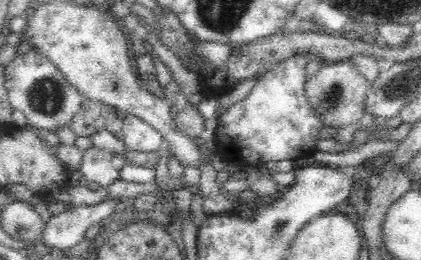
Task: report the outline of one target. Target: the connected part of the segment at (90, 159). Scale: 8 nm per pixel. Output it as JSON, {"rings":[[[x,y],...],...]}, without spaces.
{"rings":[[[93,145],[83,149],[82,152],[80,169],[88,181],[95,181],[100,186],[107,188],[118,179],[119,170],[111,164],[111,153]]]}

